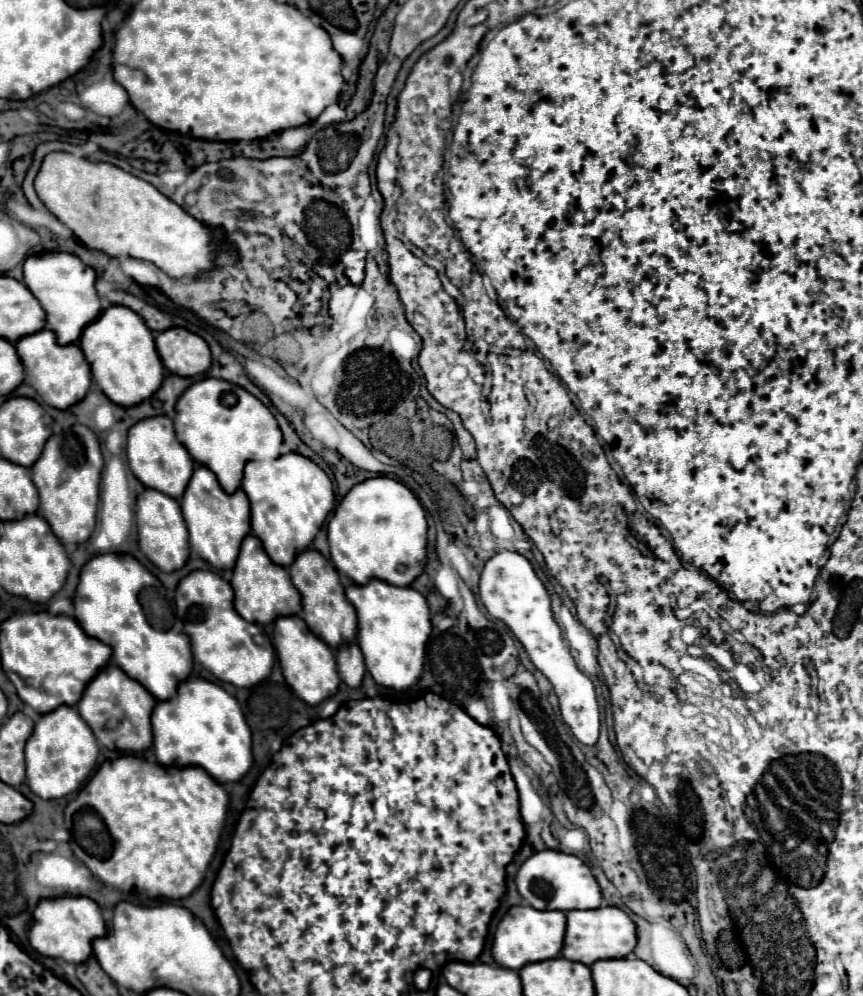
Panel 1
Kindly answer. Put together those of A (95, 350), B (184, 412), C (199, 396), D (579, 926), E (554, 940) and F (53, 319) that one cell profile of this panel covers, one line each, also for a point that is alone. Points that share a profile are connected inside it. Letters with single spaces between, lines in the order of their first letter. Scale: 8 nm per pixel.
A
B C
D
E
F

